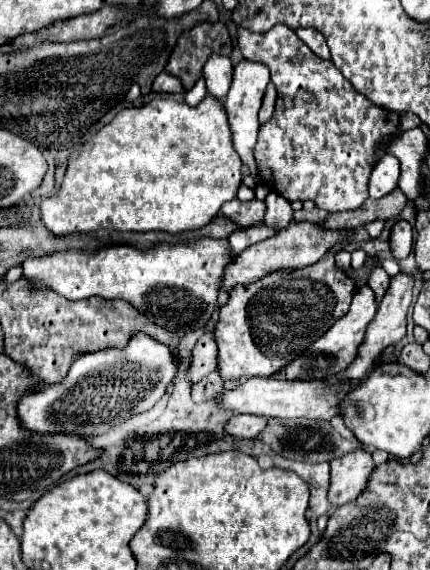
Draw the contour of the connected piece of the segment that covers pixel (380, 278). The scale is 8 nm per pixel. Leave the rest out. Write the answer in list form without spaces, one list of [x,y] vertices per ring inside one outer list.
[[[376,267],[372,273],[370,273],[370,289],[378,295],[376,299],[380,301],[382,297],[384,297],[384,293],[386,293],[386,289],[388,289],[388,285],[390,285],[390,277],[388,277],[388,273],[382,269],[382,267]]]

